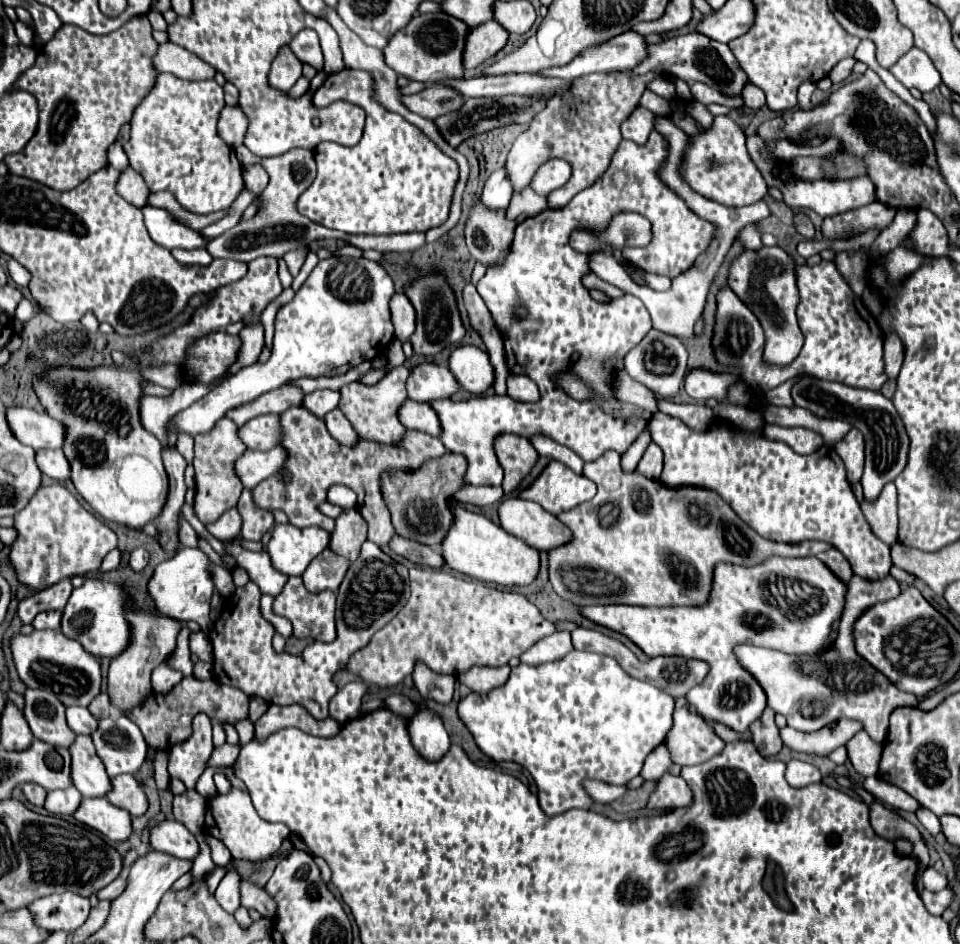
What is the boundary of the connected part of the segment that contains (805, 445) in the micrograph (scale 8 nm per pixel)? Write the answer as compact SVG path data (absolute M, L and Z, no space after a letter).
M778 425L778 440L785 442L799 454L811 454L823 446L823 438L803 427L782 427Z

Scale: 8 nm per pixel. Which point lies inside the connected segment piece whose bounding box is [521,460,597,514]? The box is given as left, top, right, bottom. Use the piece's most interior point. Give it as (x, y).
(558, 489)

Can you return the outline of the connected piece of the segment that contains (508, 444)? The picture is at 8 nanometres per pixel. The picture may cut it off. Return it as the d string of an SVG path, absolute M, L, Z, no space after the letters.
M513 434L497 436L495 452L505 470L503 490L505 494L511 494L519 488L521 480L533 470L539 454L529 440L521 436L513 436Z

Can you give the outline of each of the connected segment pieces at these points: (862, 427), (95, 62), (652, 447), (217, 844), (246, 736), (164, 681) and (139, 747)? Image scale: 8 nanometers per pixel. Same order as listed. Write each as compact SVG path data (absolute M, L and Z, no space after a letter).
M803 378L799 384L791 390L795 406L807 408L817 416L825 418L843 418L853 428L857 428L865 438L865 474L861 478L863 492L867 500L875 500L885 484L893 482L903 468L907 466L907 452L909 452L909 436L907 430L893 406L891 400L887 400L881 392L865 390L865 388L853 388L847 384L835 384L825 380L813 380Z
M145 14L133 16L119 30L101 36L89 34L77 26L61 26L53 36L53 42L49 40L41 46L33 68L29 68L17 80L17 88L23 88L37 98L39 126L35 136L21 152L5 156L9 172L37 180L45 186L51 186L53 190L73 190L91 174L105 168L109 164L107 148L115 142L121 124L131 118L137 104L155 84L157 72L151 66L151 56L155 50L157 42L153 40L153 28Z
M651 442L647 446L643 458L637 464L637 472L651 480L659 480L661 470L663 470L663 452L661 452L661 448L657 448L657 444Z
M205 834L205 842L207 842L207 846L209 846L209 850L211 850L211 858L213 858L213 862L215 862L217 866L225 866L225 864L231 860L231 854L229 854L229 850L225 848L225 844L221 844L221 840Z
M249 718L239 720L239 722L235 724L235 730L239 732L239 740L241 740L241 744L247 744L247 742L253 740L253 722L251 722Z
M165 662L161 664L161 666L157 666L155 670L153 670L153 676L151 676L151 680L153 680L153 692L159 692L159 694L165 694L165 692L169 692L177 682L181 682L181 672L175 672L175 670L171 670Z
M125 716L99 720L99 728L91 738L105 770L109 772L109 778L123 772L135 774L145 762L147 742L139 726Z

